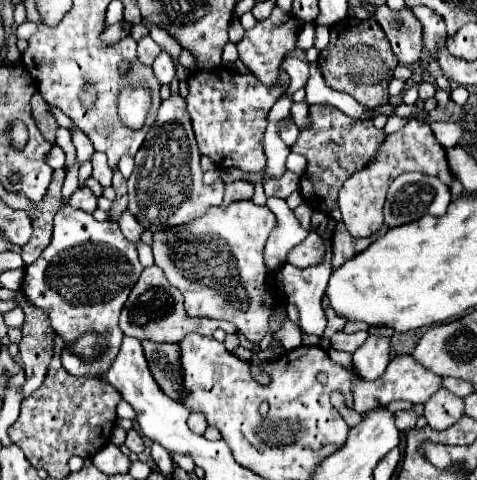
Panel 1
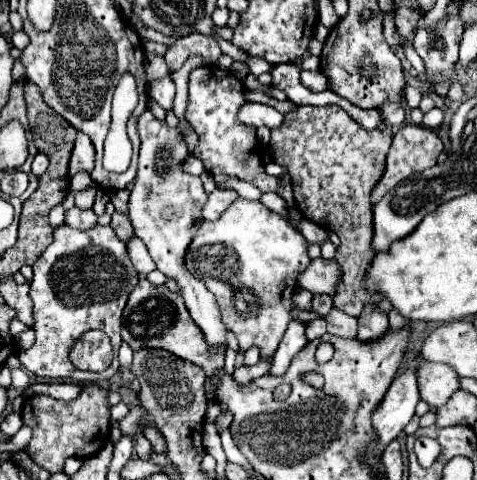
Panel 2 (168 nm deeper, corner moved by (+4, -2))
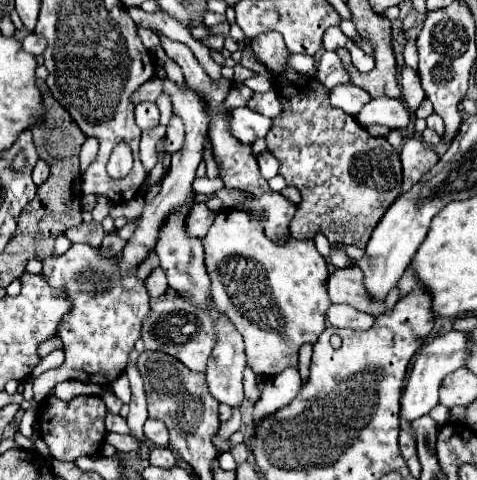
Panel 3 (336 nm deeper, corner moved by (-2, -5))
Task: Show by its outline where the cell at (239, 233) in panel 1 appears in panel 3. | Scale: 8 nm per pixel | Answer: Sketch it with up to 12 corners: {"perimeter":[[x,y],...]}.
{"perimeter":[[222,210],[204,238],[212,304],[262,378],[326,328],[314,242],[272,244]]}

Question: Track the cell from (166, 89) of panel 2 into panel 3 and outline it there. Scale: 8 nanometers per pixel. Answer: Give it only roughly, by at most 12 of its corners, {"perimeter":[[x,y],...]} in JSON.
{"perimeter":[[172,116],[164,136],[164,152],[184,148],[184,124]]}

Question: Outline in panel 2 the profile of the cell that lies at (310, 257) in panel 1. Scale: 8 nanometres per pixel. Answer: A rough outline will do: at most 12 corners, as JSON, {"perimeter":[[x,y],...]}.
{"perimeter":[[316,257],[298,275],[298,285],[332,295],[340,267]]}

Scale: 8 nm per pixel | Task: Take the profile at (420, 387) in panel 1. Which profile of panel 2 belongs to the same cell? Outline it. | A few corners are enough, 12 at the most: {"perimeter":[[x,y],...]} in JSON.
{"perimeter":[[418,363],[420,399],[432,409],[458,391],[444,363]]}

